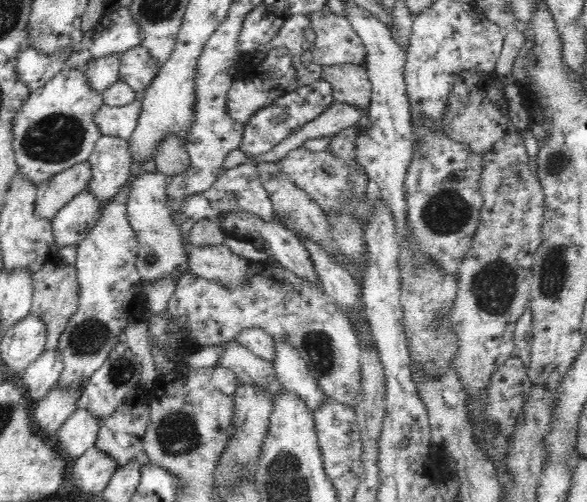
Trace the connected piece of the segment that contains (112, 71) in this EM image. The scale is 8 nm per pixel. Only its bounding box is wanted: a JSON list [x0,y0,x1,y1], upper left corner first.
[86,53,123,93]

